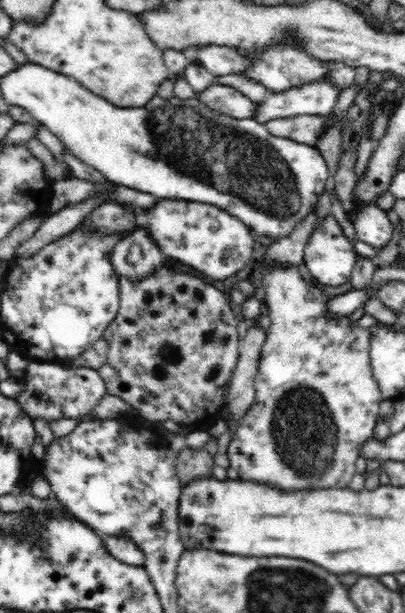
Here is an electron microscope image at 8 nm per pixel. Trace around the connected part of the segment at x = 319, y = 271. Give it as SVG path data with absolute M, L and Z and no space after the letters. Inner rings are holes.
M332 214L315 227L304 254L306 267L321 285L338 287L349 283L357 260L354 241L344 236Z

